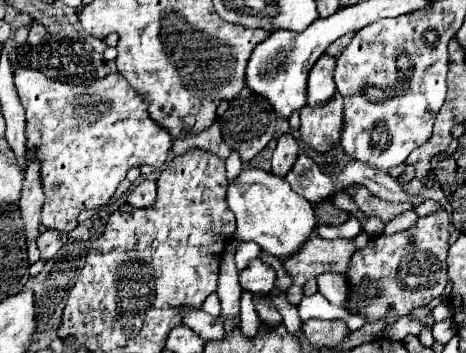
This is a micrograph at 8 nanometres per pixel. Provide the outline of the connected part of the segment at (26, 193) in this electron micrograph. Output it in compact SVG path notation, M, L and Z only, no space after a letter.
M35 155L25 169L25 181L23 181L23 191L19 199L19 207L23 211L27 247L29 247L29 263L35 263L39 259L39 249L37 249L37 237L39 237L39 225L41 225L39 217L41 217L43 203L45 203L39 165L41 161Z

